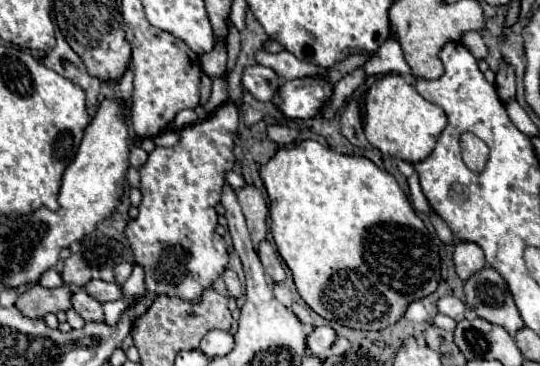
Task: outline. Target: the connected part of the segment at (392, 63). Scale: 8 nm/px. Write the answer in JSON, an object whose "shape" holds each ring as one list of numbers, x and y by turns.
{"shape":[[387,39,377,53,371,55,371,59,363,65,367,75,387,75,387,73,401,73,411,77,411,67,405,61,405,55,401,51,401,45,397,41]]}

